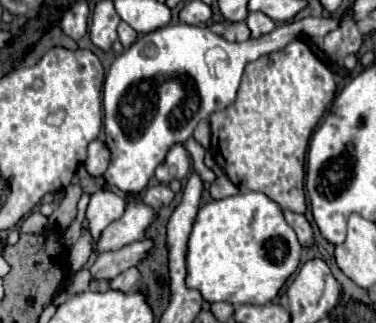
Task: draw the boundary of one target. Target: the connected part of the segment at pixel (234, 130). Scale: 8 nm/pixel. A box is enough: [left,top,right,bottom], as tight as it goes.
[209,39,337,213]

